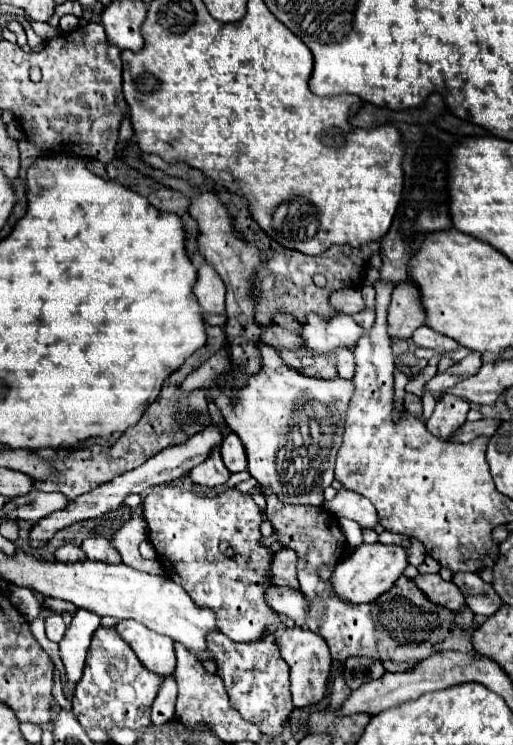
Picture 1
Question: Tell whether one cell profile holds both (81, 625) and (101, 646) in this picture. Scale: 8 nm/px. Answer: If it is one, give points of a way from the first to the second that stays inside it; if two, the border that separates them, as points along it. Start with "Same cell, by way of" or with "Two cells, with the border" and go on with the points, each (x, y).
Two cells, with the border (74, 691), (78, 681), (82, 678), (86, 655), (90, 648), (92, 637), (96, 629), (101, 627)

